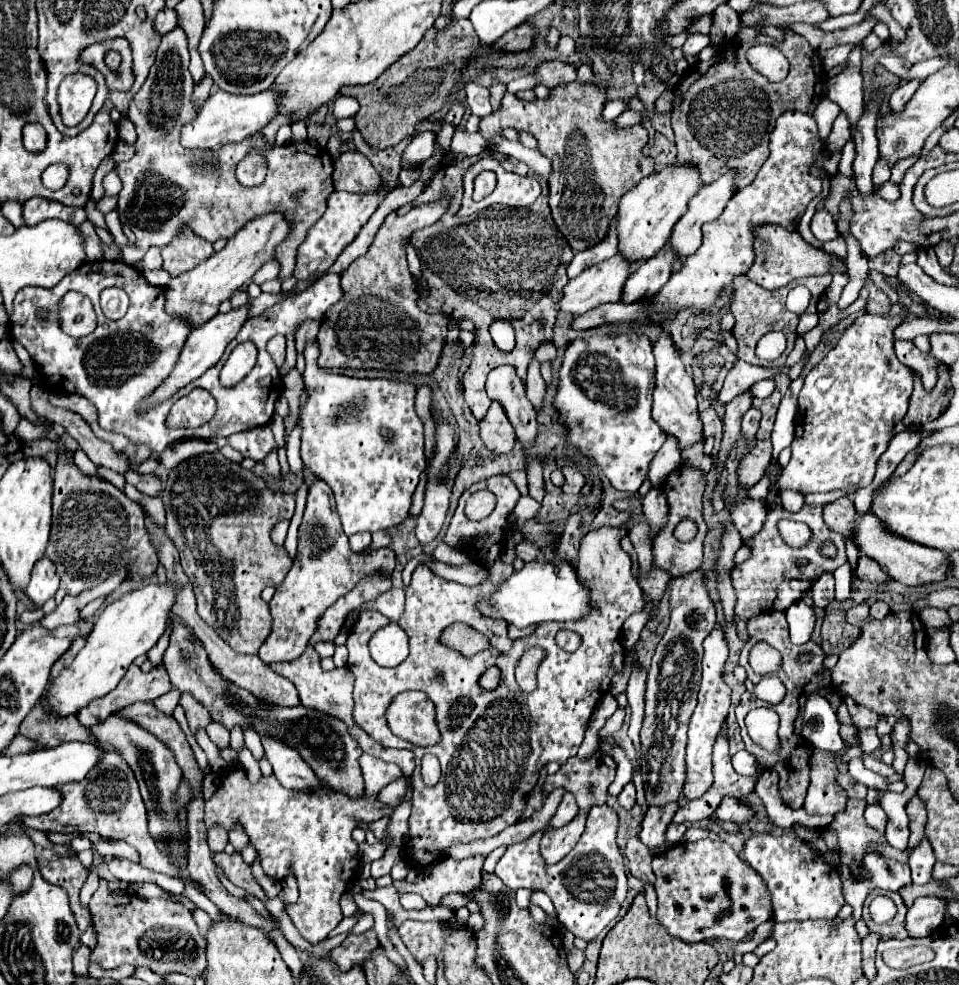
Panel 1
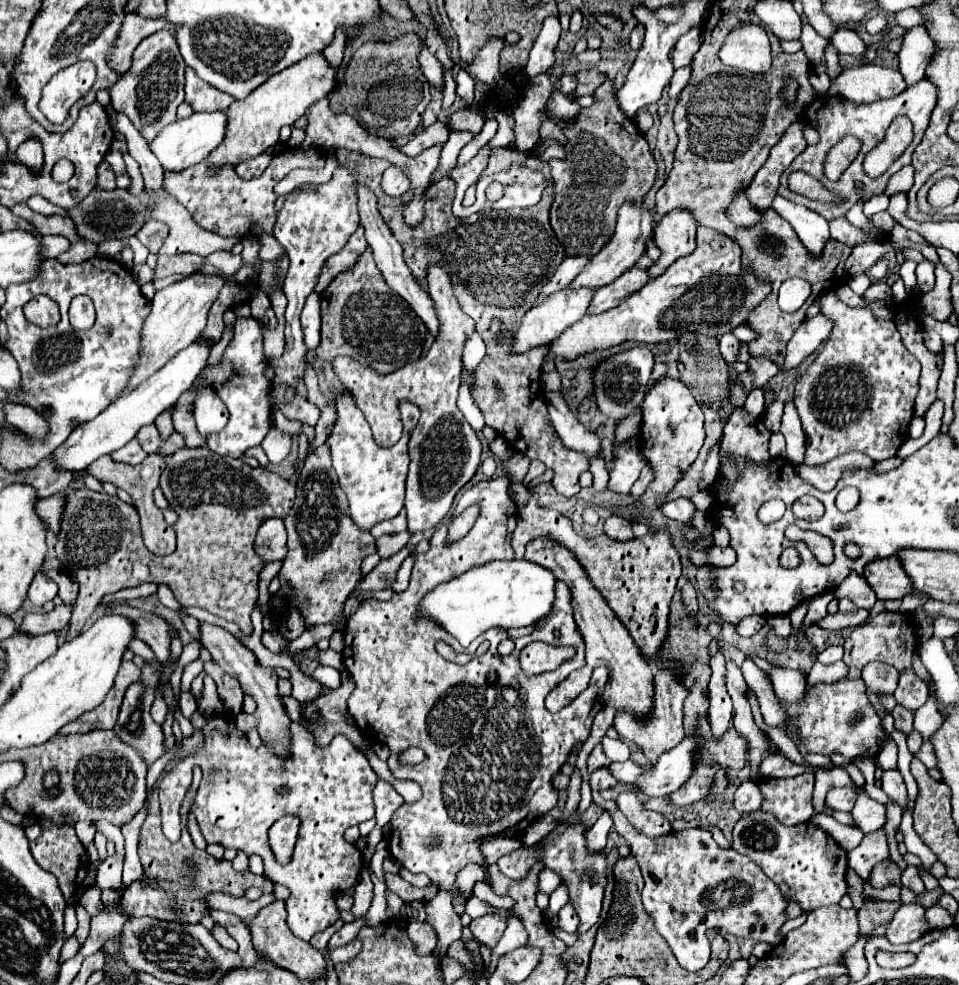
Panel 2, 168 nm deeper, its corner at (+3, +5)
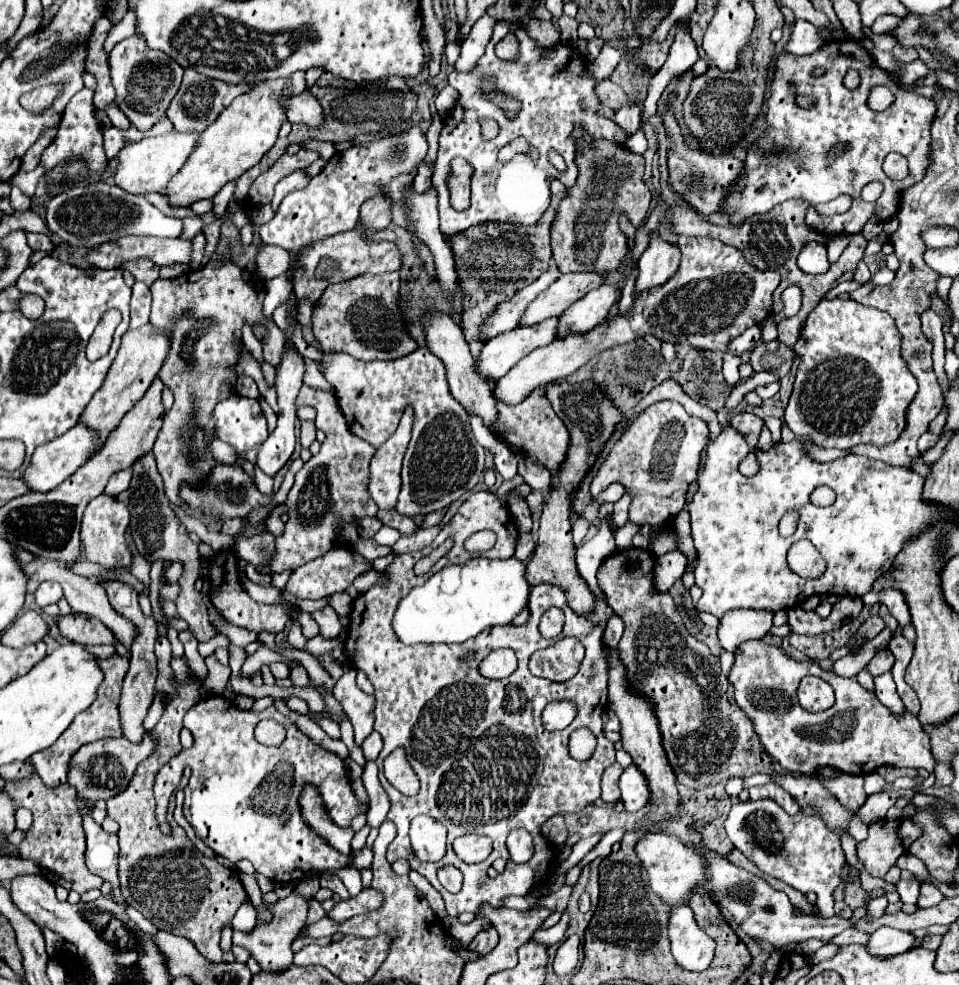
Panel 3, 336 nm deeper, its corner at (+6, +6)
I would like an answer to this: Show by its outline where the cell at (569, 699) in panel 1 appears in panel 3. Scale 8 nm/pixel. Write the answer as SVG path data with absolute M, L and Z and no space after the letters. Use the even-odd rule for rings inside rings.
M473 492L469 496L467 502L461 504L461 508L457 510L457 514L451 518L451 522L445 526L445 530L423 550L419 552L409 552L409 554L401 554L397 556L387 572L389 582L387 584L375 584L373 588L369 588L369 592L361 594L359 598L355 598L353 602L353 610L351 610L351 624L349 624L349 636L345 640L347 650L351 652L351 664L357 670L363 670L367 674L367 678L371 680L371 684L375 684L375 730L381 734L385 746L377 758L377 766L379 766L379 780L389 796L391 802L391 810L387 814L387 820L391 820L397 826L397 838L389 844L387 848L387 860L395 862L399 858L409 858L411 868L415 872L419 872L421 876L425 876L431 886L443 896L445 908L449 912L449 916L457 916L461 912L473 912L479 914L483 904L491 904L493 908L503 908L503 900L507 896L525 896L529 890L533 890L533 884L537 884L537 876L541 878L541 882L545 882L547 874L543 874L543 864L555 858L557 854L557 846L553 842L549 842L543 834L541 834L541 826L545 820L549 820L555 814L561 812L581 812L585 806L593 804L599 794L599 782L601 782L601 774L607 766L611 766L615 762L615 748L613 742L609 742L603 736L603 710L607 708L607 680L609 680L609 662L605 660L605 652L603 652L603 634L605 634L605 626L607 626L607 618L613 614L611 608L607 608L607 604L597 604L595 610L587 616L577 616L565 598L565 592L559 586L553 584L539 584L537 588L533 588L531 598L529 598L529 620L523 626L513 626L513 624L505 624L505 626L497 626L497 628L489 628L485 632L481 632L481 636L475 636L473 640L465 642L465 644L417 644L417 646L405 646L397 640L393 628L391 628L391 620L393 620L393 612L397 610L399 600L413 588L419 586L423 582L429 580L431 574L439 572L441 568L449 566L449 564L463 564L465 560L471 558L471 554L463 548L465 538L469 538L473 532L479 530L493 530L497 534L497 544L485 552L487 558L511 558L515 554L515 542L517 542L517 528L511 522L511 516L507 512L505 502L501 502L493 492ZM501 514L507 514L507 524L501 522ZM445 538L453 538L455 546L451 548L451 552L441 558L431 572L427 572L425 576L415 576L413 566L417 560L421 560L423 556L431 554ZM551 606L557 606L559 610L563 610L565 614L565 626L561 630L559 636L555 636L553 640L547 640L539 634L537 626L539 620L543 616L545 610L549 610ZM565 636L575 636L581 640L581 644L585 646L585 660L581 662L581 670L577 672L575 678L571 678L569 682L563 684L555 684L551 680L543 680L543 678L535 678L529 668L527 662L531 658L531 654L535 650L541 650L545 646L551 646L557 638L565 638ZM499 648L511 648L519 660L517 670L503 680L487 680L477 672L479 662L493 650ZM473 650L473 656L467 658L467 652ZM559 698L567 698L577 702L579 706L579 714L577 720L573 720L573 724L569 724L565 730L559 732L545 732L543 724L541 724L541 712L547 706L547 702L551 700L559 700ZM603 706L603 708L601 708ZM577 728L589 728L595 736L597 736L597 748L593 752L593 756L587 762L577 762L569 756L569 734ZM395 748L403 748L409 760L409 766L415 770L419 782L421 782L421 790L417 796L403 796L397 788L393 788L387 778L383 776L383 760L395 750ZM419 814L427 814L435 820L439 820L445 828L447 828L447 852L439 862L421 862L419 858L413 856L413 848L409 842L409 824L415 816ZM511 828L525 828L533 834L535 840L535 856L527 862L527 864L515 864L509 862L507 870L495 878L489 880L487 878L487 868L491 866L491 860L497 856L507 856L505 852L505 840L507 834L511 832ZM465 834L485 834L493 840L493 850L495 854L491 854L487 860L483 860L481 864L465 864L459 862L459 858L455 856L451 844L455 838L465 836ZM441 864L453 864L463 872L463 888L459 894L449 894L445 888L441 888L439 880L437 880L437 870L441 868Z

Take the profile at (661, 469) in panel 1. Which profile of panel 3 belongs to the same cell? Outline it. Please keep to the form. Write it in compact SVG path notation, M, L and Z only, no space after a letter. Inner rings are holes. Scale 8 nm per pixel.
M625 494L625 496L615 504L609 522L611 522L613 526L617 526L617 528L625 526L625 522L627 522L627 508L629 508L629 494Z

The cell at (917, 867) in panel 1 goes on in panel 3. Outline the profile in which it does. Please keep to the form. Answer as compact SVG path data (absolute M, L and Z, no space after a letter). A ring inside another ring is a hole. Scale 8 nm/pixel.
M901 880L897 884L897 892L903 904L917 904L919 898L919 884L915 880Z

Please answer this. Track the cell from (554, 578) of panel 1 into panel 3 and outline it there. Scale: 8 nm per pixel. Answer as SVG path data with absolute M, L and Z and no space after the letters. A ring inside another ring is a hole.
M477 556L465 564L445 566L425 584L411 588L397 604L393 630L407 646L465 642L485 628L509 624L527 606L529 590L525 564L517 558L489 560Z

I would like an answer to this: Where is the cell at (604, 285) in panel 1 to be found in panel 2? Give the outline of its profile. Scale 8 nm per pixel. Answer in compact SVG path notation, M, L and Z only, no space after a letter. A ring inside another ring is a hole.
M560 289L560 291L552 293L552 297L548 297L548 301L544 301L544 305L532 307L524 315L520 327L518 327L516 335L514 335L514 351L524 353L524 351L532 349L536 345L552 343L556 337L560 337L560 333L566 327L574 325L576 321L580 321L580 317L586 315L594 293L596 293L596 289Z

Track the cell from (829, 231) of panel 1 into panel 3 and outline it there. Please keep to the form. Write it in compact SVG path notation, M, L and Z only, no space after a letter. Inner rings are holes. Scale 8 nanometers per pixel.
M809 242L799 254L799 266L807 274L823 274L823 272L827 272L829 262L827 262L825 246L817 244L817 242Z

